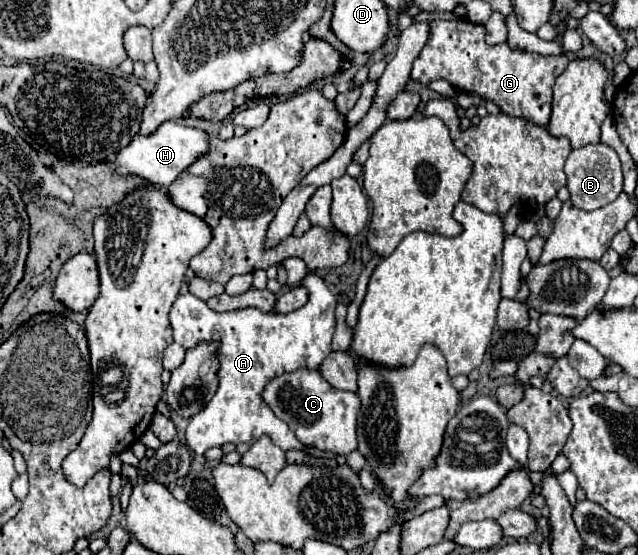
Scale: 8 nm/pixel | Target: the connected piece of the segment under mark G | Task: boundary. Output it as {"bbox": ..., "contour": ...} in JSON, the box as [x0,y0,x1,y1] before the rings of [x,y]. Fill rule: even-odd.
{"bbox":[412,20,568,126],"contour":[[[434,20],[430,22],[430,36],[418,58],[412,66],[412,80],[418,80],[420,84],[430,84],[432,80],[448,80],[454,88],[470,94],[478,94],[484,100],[492,100],[500,110],[514,118],[524,118],[538,126],[548,126],[550,114],[552,114],[552,86],[558,74],[568,66],[568,56],[540,56],[524,50],[510,50],[506,44],[498,46],[486,46],[484,42],[484,26],[472,24],[468,20]]]}

